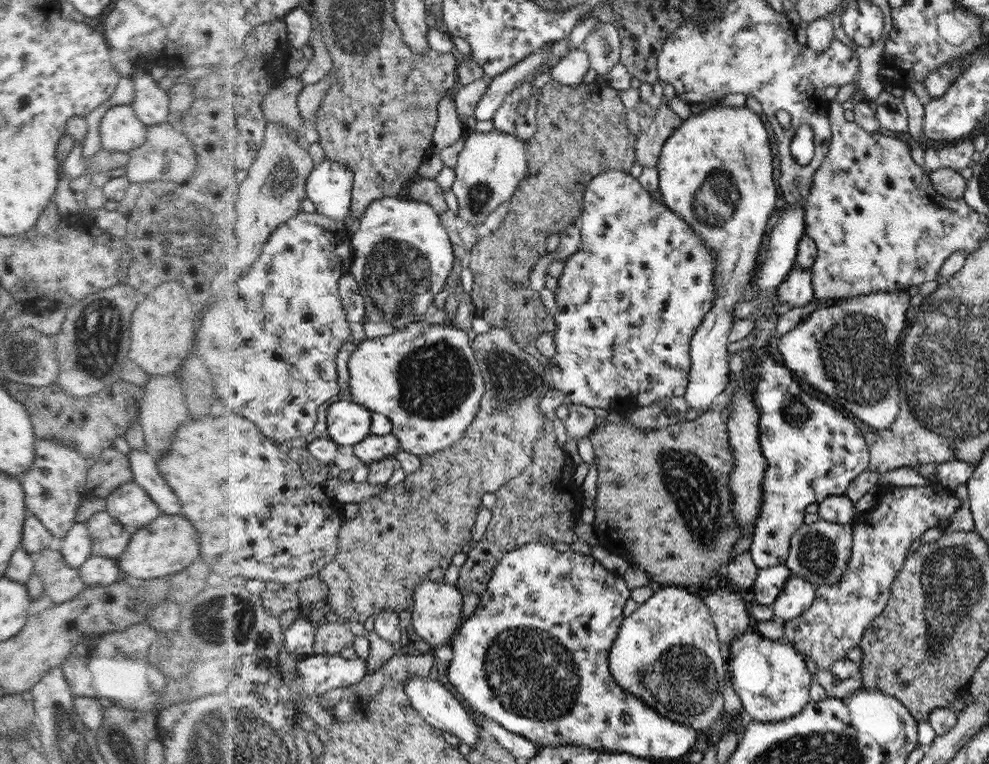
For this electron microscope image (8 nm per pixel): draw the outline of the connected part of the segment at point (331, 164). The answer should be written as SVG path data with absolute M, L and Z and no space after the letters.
M326 158L309 178L309 198L318 212L336 222L343 222L353 210L355 180L356 171L348 163Z

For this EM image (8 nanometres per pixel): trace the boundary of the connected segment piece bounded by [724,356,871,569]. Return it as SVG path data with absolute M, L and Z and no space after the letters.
M771 356L751 362L730 376L724 388L730 402L746 379L756 383L760 446L768 460L763 480L763 512L756 522L749 550L755 565L763 569L785 564L790 556L792 534L804 524L806 507L831 495L846 494L850 483L868 469L871 454L860 428L850 418L802 390L793 372Z

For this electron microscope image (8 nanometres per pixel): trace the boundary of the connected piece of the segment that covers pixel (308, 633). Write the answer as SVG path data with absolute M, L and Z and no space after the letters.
M301 615L285 631L285 648L290 654L305 659L314 654L314 644L316 644L316 626L309 618Z

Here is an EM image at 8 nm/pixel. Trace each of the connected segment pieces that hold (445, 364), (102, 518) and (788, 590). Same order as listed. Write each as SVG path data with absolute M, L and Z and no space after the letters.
M412 323L406 330L392 335L366 340L353 352L348 362L350 370L350 398L366 406L373 414L380 413L394 421L393 432L402 441L404 451L417 455L438 455L454 446L472 426L480 400L487 390L472 351L470 332L456 328L452 323Z
M107 510L93 514L86 525L92 538L93 555L118 560L130 542L132 531L112 518Z
M790 576L778 600L772 604L774 614L776 614L774 620L783 624L783 622L799 617L810 608L812 601L817 596L817 588L807 579L800 578L800 576Z

